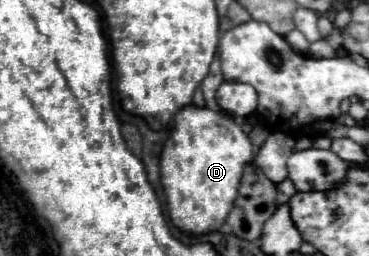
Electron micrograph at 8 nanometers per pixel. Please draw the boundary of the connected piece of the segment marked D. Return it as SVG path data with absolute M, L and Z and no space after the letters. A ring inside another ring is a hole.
M195 104L183 106L173 118L171 134L165 140L161 152L161 184L167 194L167 206L173 224L195 236L211 230L219 230L229 214L229 208L233 208L233 200L237 198L241 168L245 162L251 160L253 160L253 144L231 116L223 112L215 112L207 106L205 108L199 108Z

